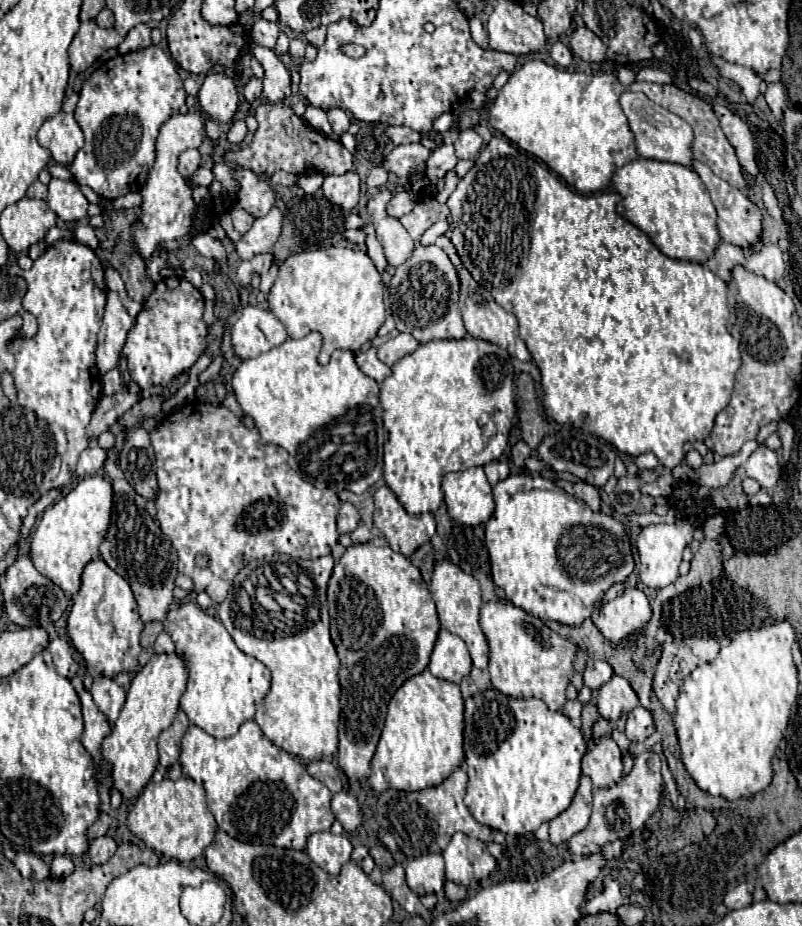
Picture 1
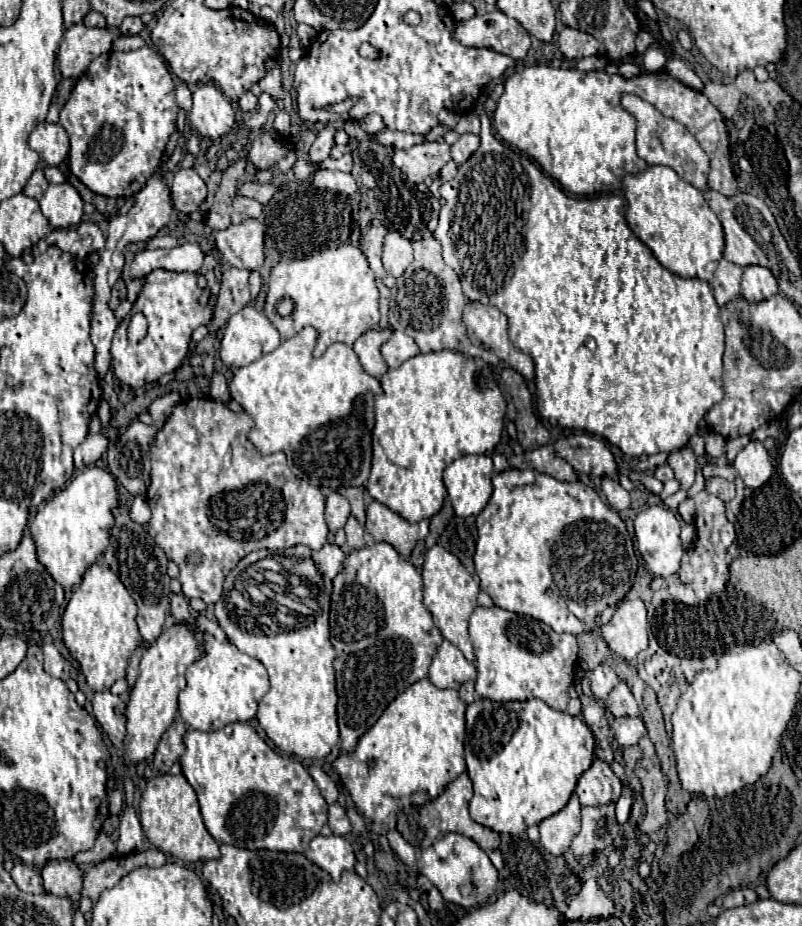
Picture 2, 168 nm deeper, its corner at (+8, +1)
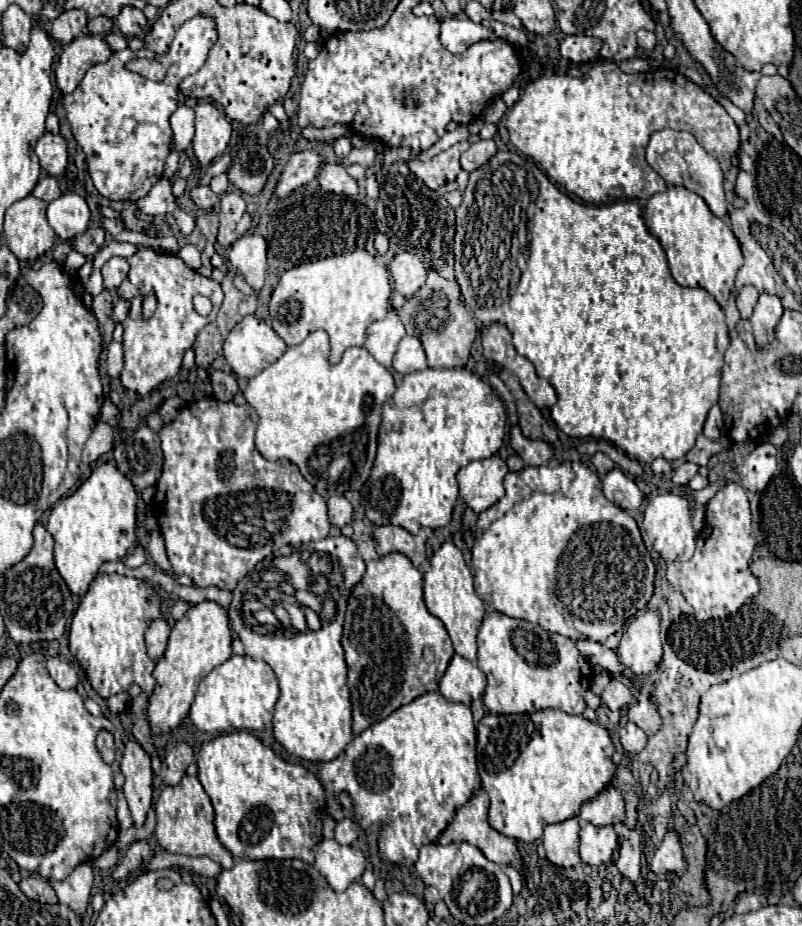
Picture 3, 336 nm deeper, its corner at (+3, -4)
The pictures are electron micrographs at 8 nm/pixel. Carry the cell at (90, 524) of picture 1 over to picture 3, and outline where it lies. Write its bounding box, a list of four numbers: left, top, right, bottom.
[46,463,138,595]

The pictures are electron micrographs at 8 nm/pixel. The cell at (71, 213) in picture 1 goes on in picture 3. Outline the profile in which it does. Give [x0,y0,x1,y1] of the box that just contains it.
[48,193,90,241]

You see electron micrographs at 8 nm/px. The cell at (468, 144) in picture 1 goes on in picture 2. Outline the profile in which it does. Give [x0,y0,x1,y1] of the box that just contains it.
[451,134,479,164]

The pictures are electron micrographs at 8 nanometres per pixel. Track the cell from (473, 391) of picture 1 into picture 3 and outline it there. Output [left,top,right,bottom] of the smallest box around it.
[360,367,506,535]

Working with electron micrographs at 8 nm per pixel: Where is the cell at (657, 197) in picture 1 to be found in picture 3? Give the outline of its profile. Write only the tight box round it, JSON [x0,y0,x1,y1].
[644,187,742,307]

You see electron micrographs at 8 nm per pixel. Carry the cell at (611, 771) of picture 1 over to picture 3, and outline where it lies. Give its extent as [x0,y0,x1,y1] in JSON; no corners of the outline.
[578,787,626,827]

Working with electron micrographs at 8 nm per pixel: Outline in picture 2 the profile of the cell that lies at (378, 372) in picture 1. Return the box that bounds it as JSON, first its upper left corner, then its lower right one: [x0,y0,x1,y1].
[353,328,391,378]

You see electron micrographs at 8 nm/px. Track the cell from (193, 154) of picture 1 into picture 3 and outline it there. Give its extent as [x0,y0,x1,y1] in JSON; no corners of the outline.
[190,185,220,211]

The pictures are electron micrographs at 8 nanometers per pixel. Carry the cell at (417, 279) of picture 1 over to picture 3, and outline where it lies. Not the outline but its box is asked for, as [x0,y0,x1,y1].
[398,271,478,369]

